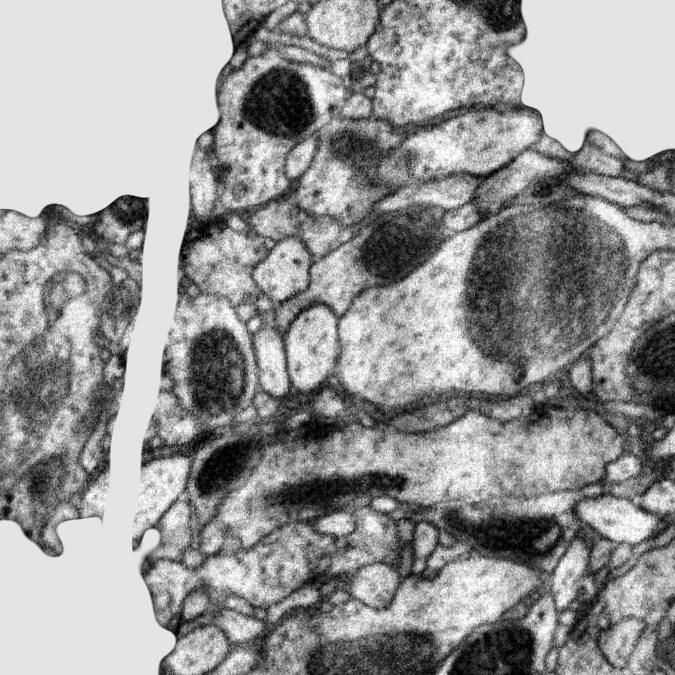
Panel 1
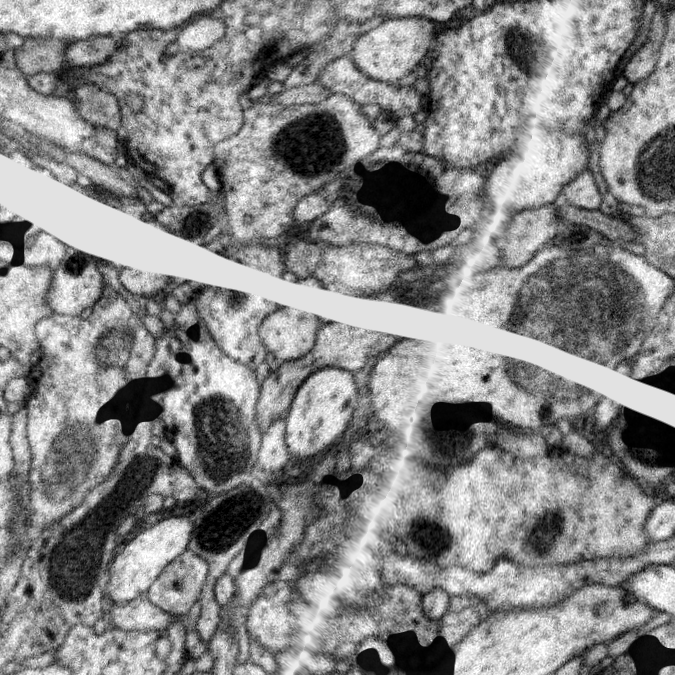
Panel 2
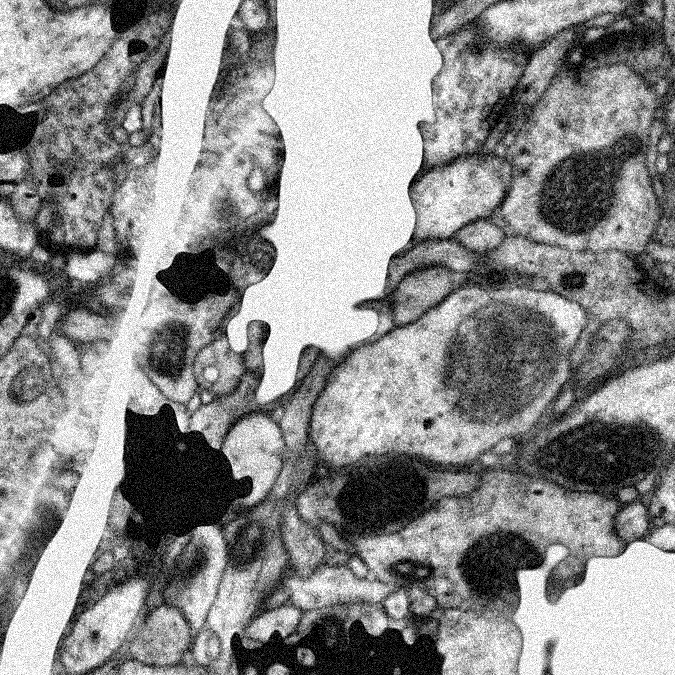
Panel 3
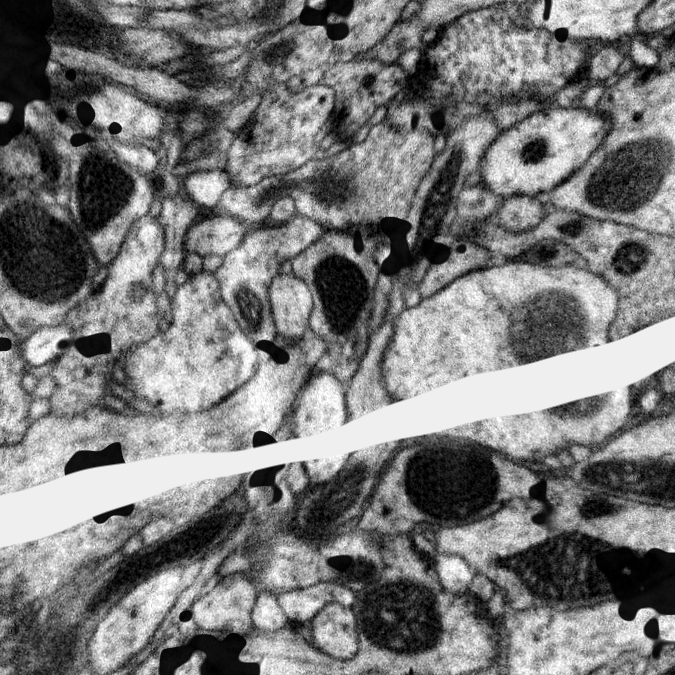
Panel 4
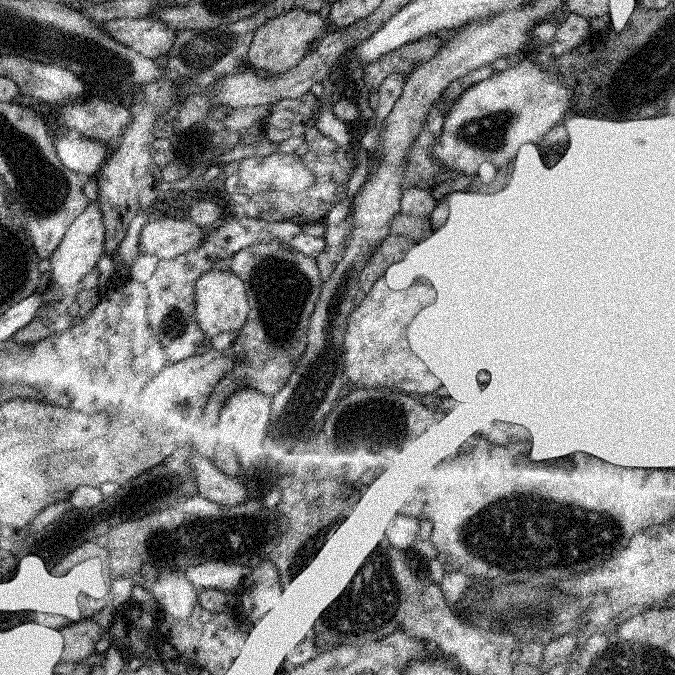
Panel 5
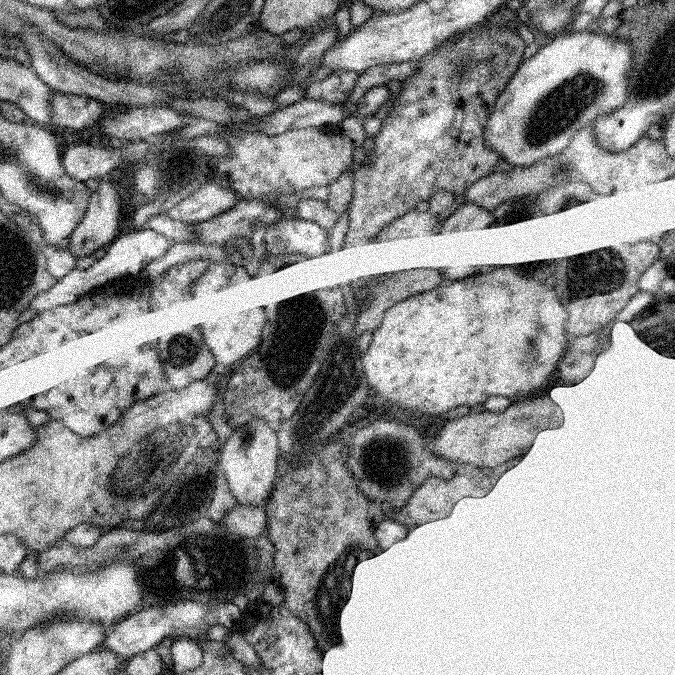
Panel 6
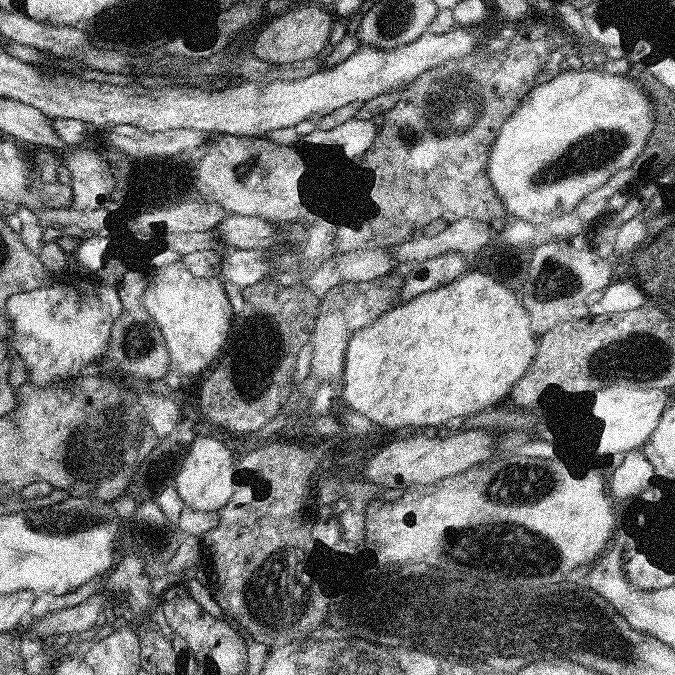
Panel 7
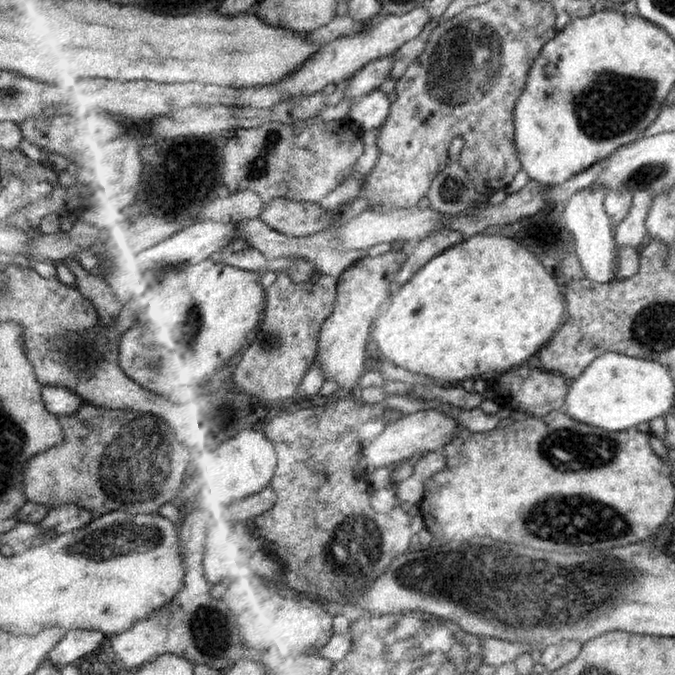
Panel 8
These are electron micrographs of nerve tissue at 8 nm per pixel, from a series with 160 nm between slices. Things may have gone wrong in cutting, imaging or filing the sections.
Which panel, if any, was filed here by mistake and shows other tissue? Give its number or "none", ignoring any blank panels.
none

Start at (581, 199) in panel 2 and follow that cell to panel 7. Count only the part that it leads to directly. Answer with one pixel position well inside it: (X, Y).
(445, 269)

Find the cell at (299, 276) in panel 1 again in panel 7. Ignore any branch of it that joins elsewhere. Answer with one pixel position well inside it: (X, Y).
(191, 314)

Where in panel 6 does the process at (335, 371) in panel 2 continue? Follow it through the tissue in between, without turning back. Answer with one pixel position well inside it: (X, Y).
(250, 459)

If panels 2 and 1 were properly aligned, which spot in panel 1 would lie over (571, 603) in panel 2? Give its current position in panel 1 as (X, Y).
(555, 534)

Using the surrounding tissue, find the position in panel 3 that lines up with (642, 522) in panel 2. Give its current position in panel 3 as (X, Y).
(599, 534)

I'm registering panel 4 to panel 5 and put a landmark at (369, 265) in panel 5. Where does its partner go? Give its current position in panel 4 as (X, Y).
(415, 275)

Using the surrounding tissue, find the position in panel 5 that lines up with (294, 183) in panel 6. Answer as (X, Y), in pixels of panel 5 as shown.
(271, 195)

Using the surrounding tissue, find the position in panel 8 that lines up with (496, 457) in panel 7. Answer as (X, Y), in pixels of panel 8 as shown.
(535, 423)

